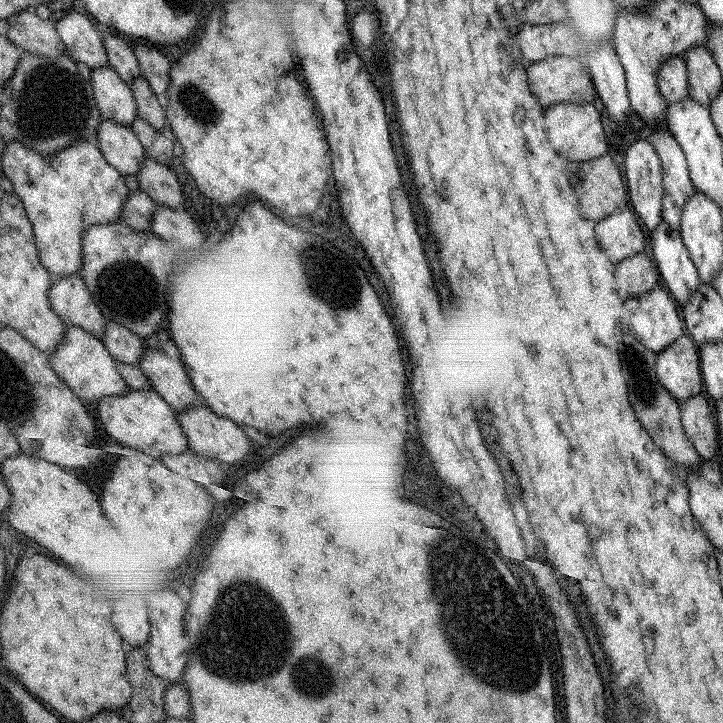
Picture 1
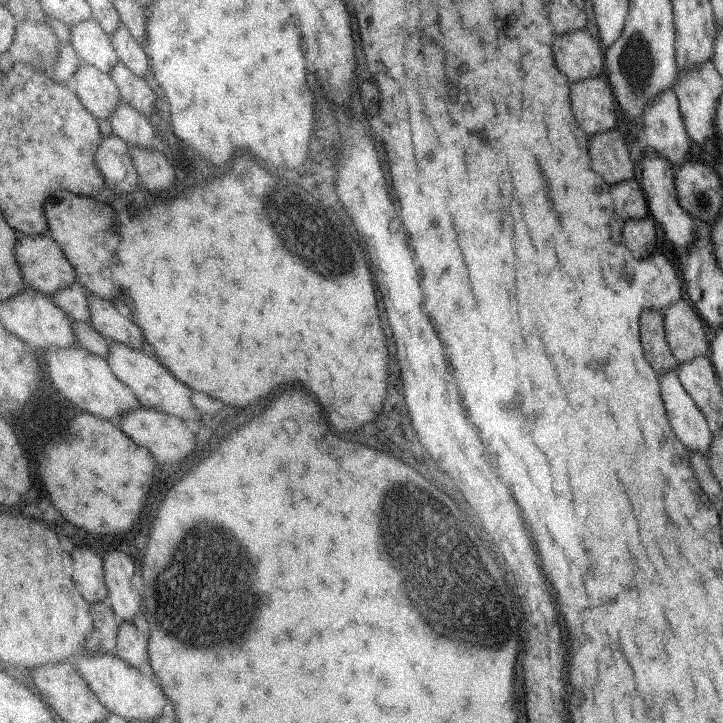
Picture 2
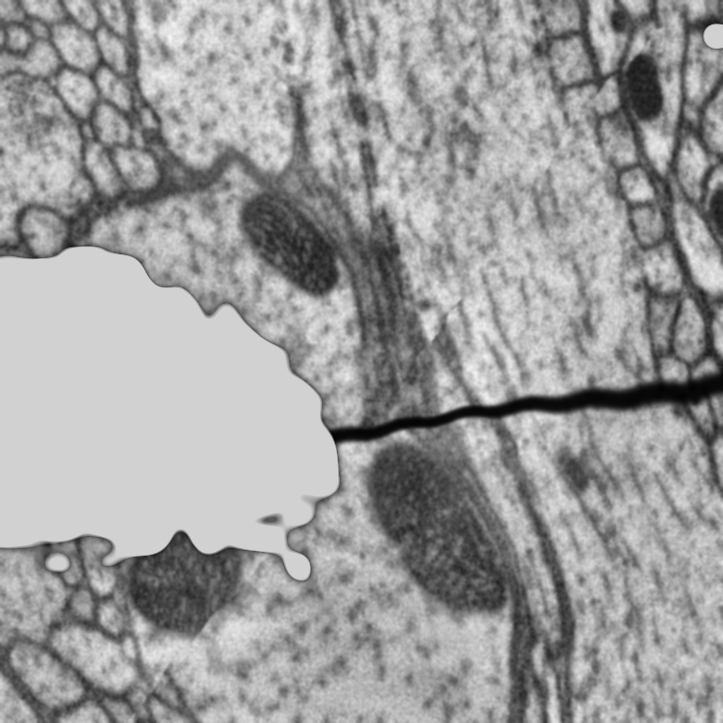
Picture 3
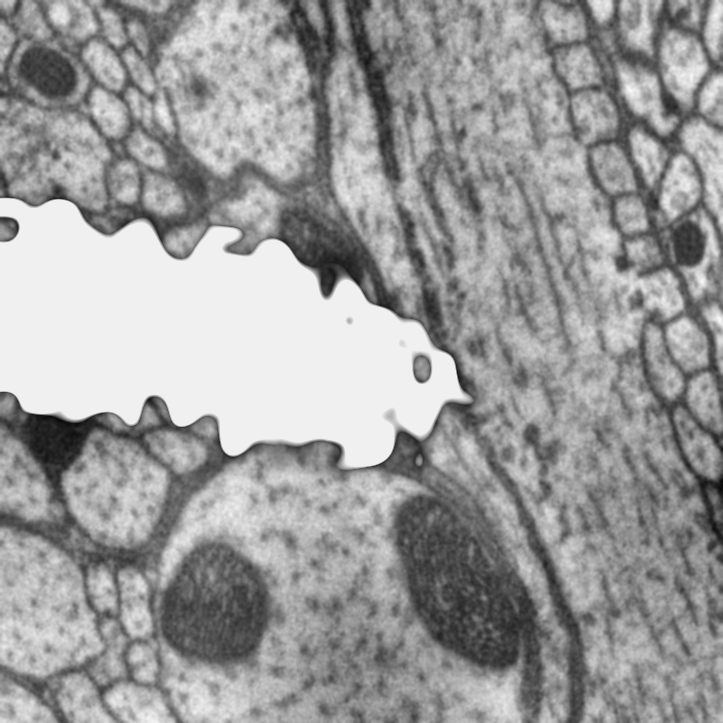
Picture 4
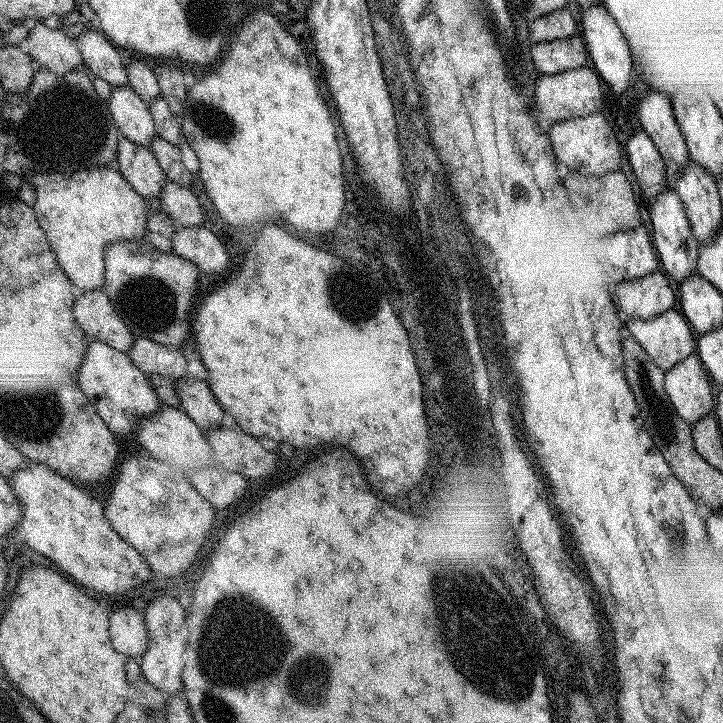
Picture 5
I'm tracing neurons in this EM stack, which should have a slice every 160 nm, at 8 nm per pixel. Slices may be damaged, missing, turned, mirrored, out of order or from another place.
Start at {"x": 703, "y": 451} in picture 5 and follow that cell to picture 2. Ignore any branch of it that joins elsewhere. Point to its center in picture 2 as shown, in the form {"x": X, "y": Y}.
{"x": 698, "y": 377}

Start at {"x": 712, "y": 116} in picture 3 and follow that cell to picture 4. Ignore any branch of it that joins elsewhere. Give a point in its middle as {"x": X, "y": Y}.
{"x": 683, "y": 64}

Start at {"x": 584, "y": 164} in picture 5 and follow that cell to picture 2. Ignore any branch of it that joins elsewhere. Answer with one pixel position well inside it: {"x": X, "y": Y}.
{"x": 594, "y": 107}

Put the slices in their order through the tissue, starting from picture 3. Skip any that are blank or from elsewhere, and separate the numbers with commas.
3, 2, 4, 1, 5

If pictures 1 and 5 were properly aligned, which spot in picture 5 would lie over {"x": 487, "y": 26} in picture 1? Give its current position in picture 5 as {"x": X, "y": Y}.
{"x": 498, "y": 29}

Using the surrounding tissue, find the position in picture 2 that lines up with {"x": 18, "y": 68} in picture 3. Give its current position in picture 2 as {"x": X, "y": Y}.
{"x": 26, "y": 51}

